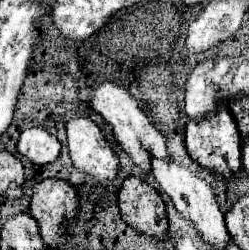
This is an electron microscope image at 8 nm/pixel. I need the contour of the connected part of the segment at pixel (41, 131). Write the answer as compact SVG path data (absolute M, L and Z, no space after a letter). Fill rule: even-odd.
M28 127L20 133L16 149L20 155L30 159L36 165L52 163L60 155L58 139L48 133L44 127Z

